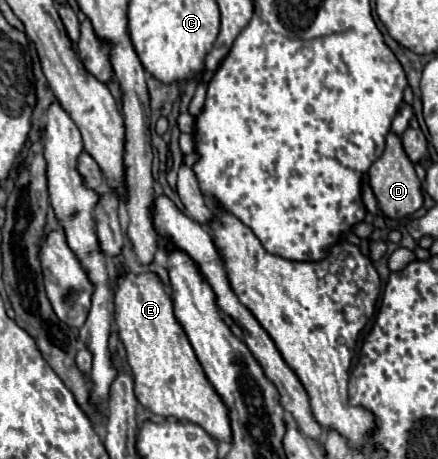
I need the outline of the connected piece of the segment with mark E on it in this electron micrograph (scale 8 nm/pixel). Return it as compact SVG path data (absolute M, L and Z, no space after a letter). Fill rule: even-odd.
M128 272L118 282L114 294L114 320L120 340L128 352L128 364L134 372L134 390L138 402L164 418L180 422L192 422L202 426L214 440L232 442L230 414L226 402L216 394L214 386L206 378L196 354L188 342L188 336L180 328L172 312L172 298L164 290L160 278L152 272L134 276Z

